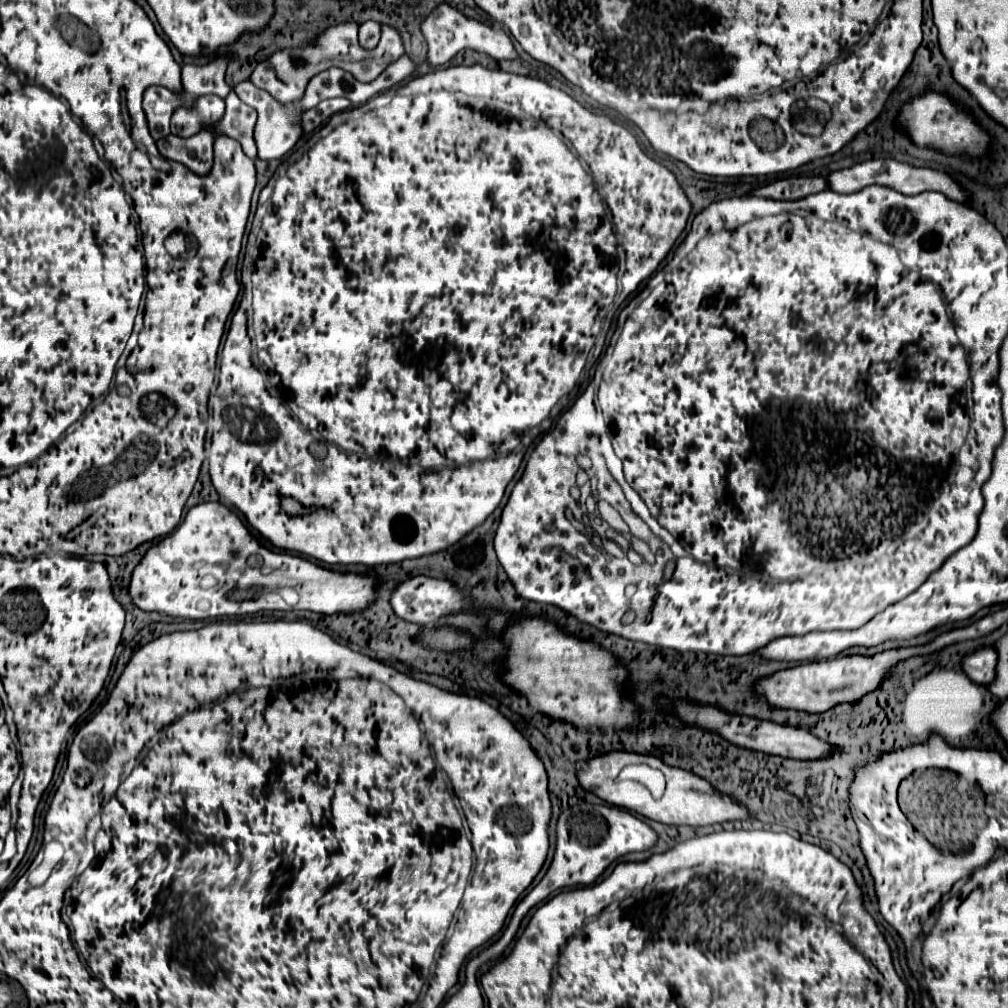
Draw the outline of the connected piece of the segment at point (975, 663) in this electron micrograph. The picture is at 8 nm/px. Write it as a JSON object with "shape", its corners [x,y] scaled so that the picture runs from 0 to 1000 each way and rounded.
{"shape":[[[973,643],[955,655],[957,669],[973,681],[977,681],[977,679],[981,679],[981,675],[985,675],[987,663],[989,663],[989,649],[983,643]]]}

